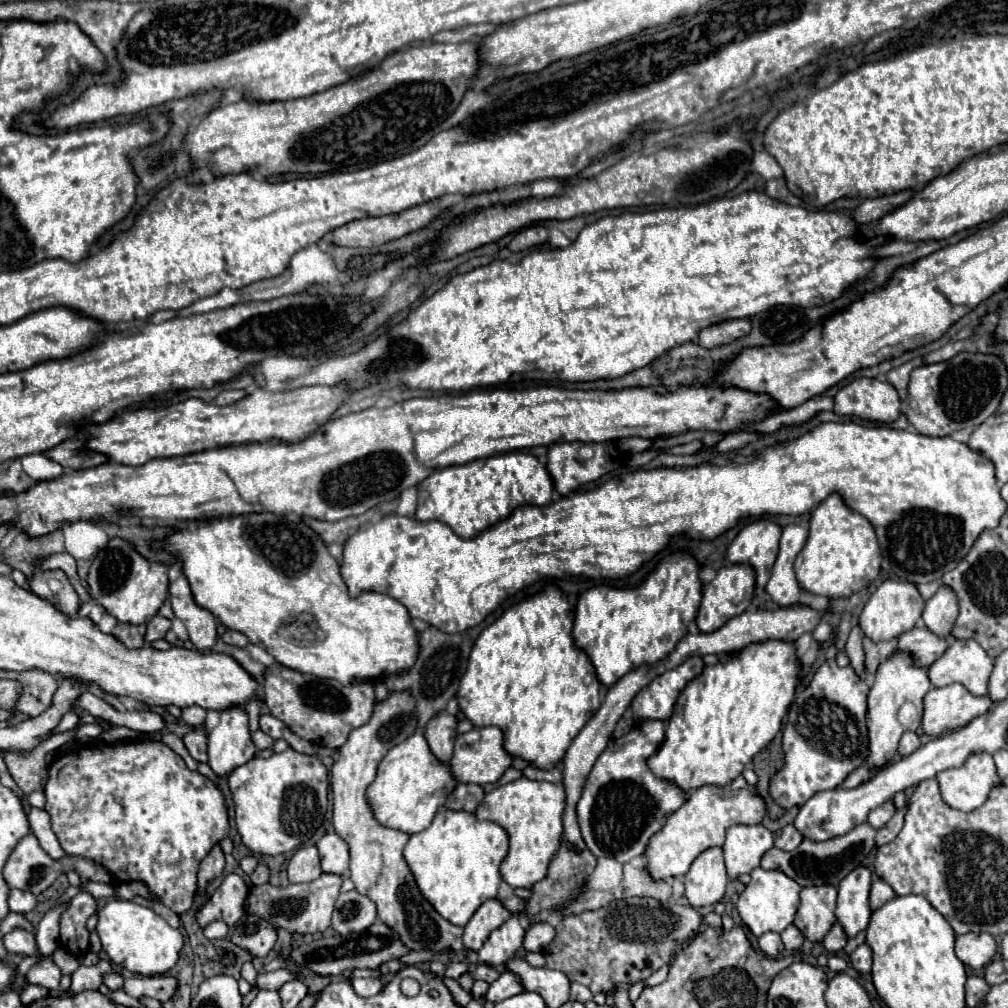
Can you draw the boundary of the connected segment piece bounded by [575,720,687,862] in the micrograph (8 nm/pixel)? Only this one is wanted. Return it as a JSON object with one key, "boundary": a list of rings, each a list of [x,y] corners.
{"boundary":[[[661,720],[641,722],[625,736],[611,738],[591,768],[575,810],[583,840],[597,858],[609,856],[629,862],[635,856],[643,856],[651,836],[665,826],[667,816],[685,804],[685,790],[655,776],[647,766],[649,756],[661,746],[663,738],[665,724]]]}

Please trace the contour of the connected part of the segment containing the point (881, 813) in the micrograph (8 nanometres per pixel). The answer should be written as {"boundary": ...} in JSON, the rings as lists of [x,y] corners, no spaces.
{"boundary":[[[885,802],[885,804],[881,804],[879,808],[875,808],[875,810],[871,810],[869,812],[869,824],[873,826],[873,828],[883,828],[885,824],[887,824],[887,820],[895,814],[895,804],[893,802]]]}

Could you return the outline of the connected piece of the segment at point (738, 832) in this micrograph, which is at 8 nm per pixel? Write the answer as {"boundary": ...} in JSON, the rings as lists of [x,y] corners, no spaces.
{"boundary":[[[763,824],[731,826],[723,844],[729,878],[735,880],[739,874],[749,874],[769,848],[773,848],[773,834]]]}

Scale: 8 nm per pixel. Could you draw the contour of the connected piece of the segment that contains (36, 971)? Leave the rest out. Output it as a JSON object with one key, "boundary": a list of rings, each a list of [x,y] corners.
{"boundary":[[[43,956],[29,972],[27,972],[29,984],[43,986],[47,990],[59,990],[59,980],[61,980],[61,970],[59,966],[49,958]]]}

